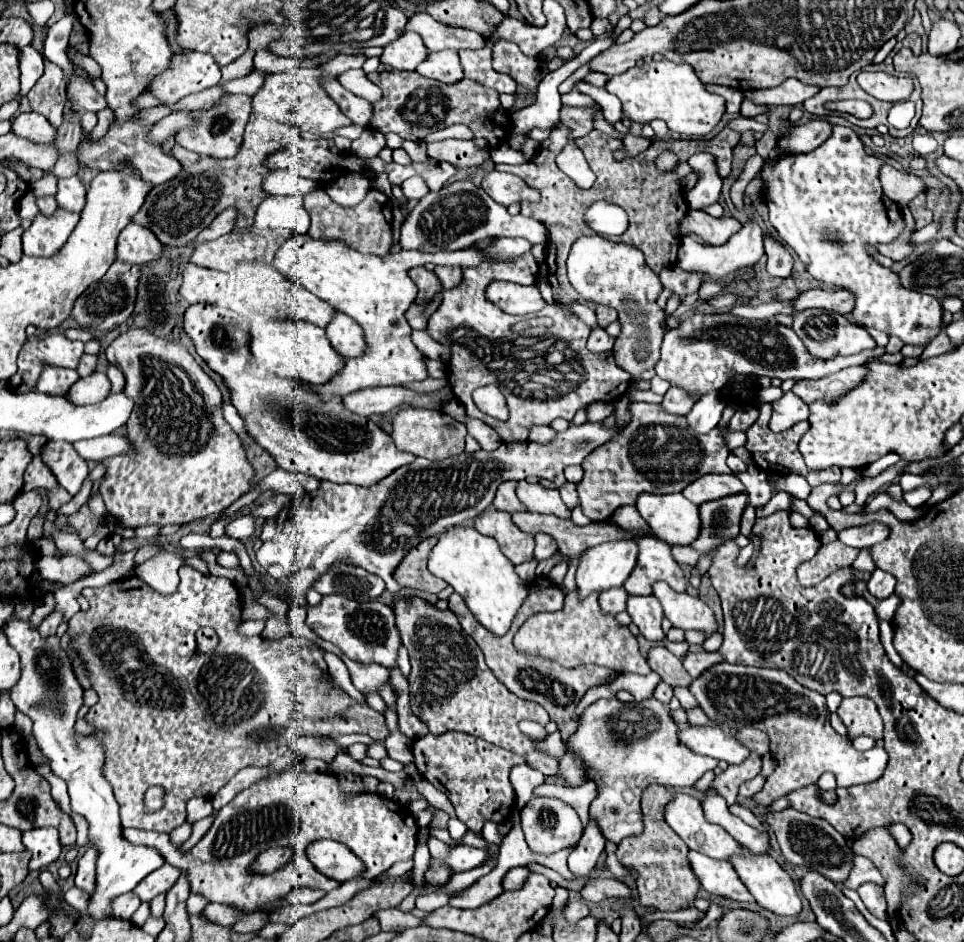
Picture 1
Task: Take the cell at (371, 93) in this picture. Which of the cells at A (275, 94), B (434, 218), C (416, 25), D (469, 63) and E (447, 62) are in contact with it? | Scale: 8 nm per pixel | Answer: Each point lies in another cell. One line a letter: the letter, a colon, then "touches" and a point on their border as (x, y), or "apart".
A: touches (349, 69)
B: apart
C: apart
D: apart
E: apart

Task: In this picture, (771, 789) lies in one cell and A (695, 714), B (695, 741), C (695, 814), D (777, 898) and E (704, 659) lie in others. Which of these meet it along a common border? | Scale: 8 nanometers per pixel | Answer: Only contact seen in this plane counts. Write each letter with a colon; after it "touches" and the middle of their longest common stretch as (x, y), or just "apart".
A: touches (708, 716)
B: touches (725, 728)
C: apart
D: apart
E: touches (708, 669)

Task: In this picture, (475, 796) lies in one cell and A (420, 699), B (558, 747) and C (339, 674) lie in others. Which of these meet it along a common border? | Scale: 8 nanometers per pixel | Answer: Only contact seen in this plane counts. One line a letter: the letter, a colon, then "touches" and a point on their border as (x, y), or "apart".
A: touches (485, 740)
B: apart
C: apart

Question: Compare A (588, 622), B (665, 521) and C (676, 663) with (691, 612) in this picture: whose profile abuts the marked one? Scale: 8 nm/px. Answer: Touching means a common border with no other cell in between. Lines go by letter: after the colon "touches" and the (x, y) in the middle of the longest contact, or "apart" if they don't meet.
A: apart
B: apart
C: apart

